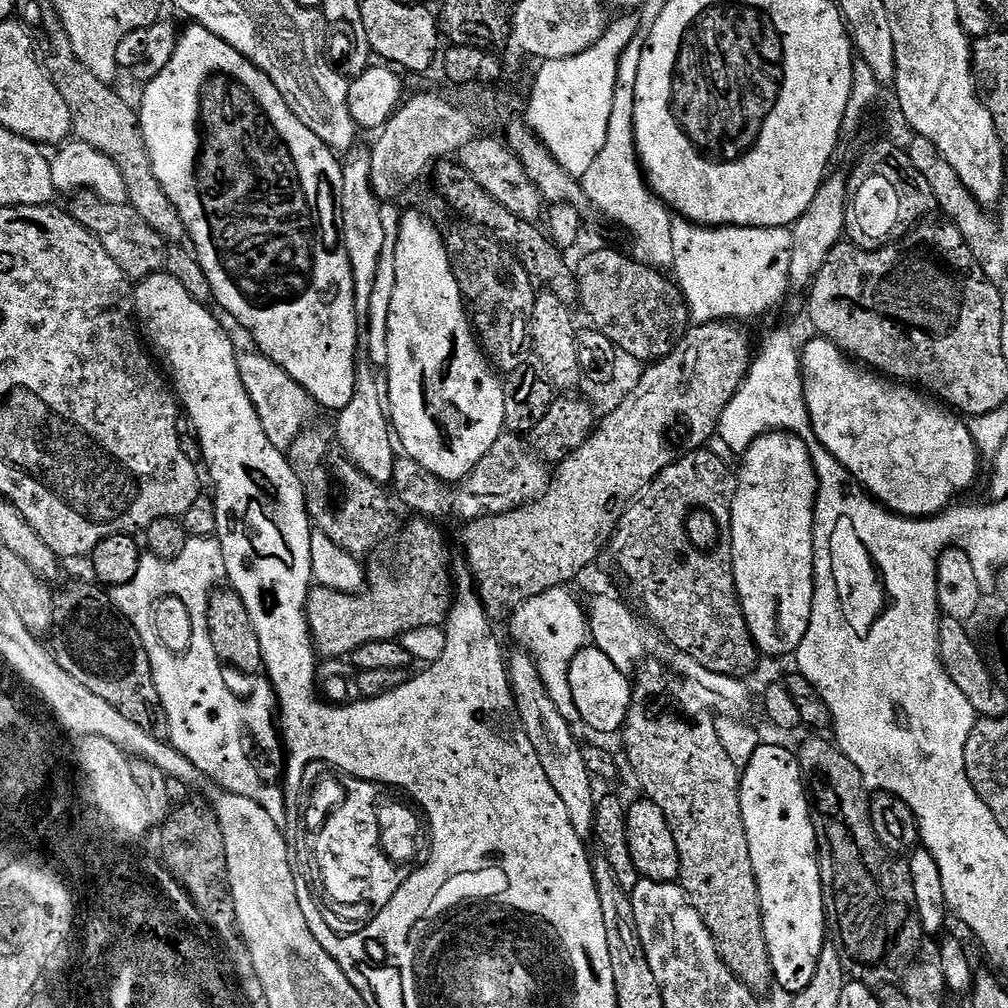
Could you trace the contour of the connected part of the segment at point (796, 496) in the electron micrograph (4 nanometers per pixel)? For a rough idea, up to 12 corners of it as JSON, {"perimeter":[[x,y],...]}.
{"perimeter":[[767,432],[730,497],[732,573],[765,657],[810,626],[820,481]]}

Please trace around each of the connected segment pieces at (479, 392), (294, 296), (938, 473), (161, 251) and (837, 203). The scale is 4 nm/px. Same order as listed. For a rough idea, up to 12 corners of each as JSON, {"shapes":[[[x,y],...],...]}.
{"shapes":[[[400,217],[386,411],[459,481],[505,431],[445,233]],[[195,22],[140,129],[220,303],[321,409],[362,320],[337,153]],[[803,345],[815,443],[899,516],[943,512],[982,463],[967,423]],[[92,192],[72,217],[139,282],[165,271],[166,241],[132,208]],[[835,174],[791,225],[788,282],[811,288],[845,239],[850,184]]]}

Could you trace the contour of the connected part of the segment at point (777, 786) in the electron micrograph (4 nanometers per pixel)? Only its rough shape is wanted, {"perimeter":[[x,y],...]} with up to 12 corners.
{"perimeter":[[797,753],[740,777],[775,987],[814,977],[826,905]]}

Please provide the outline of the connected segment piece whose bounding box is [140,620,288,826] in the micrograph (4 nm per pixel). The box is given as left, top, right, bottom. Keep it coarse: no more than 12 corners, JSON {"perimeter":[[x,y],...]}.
{"perimeter":[[192,626],[144,630],[167,739],[288,819],[273,701],[235,696]]}

